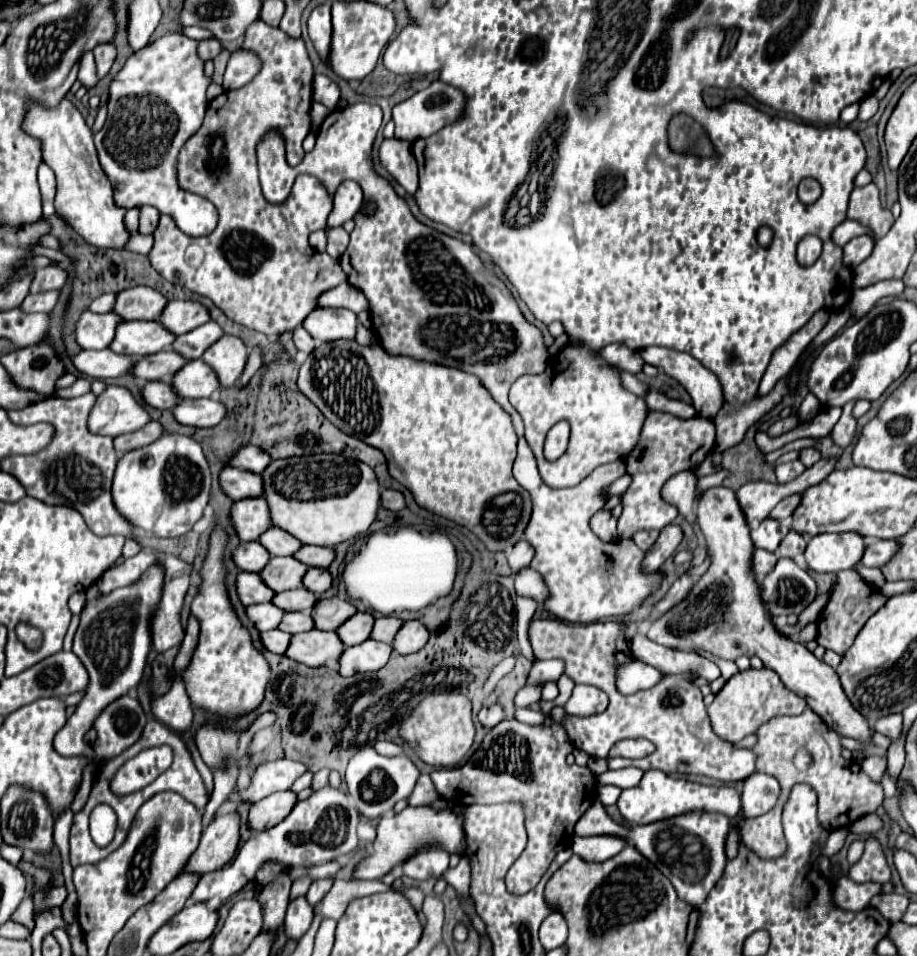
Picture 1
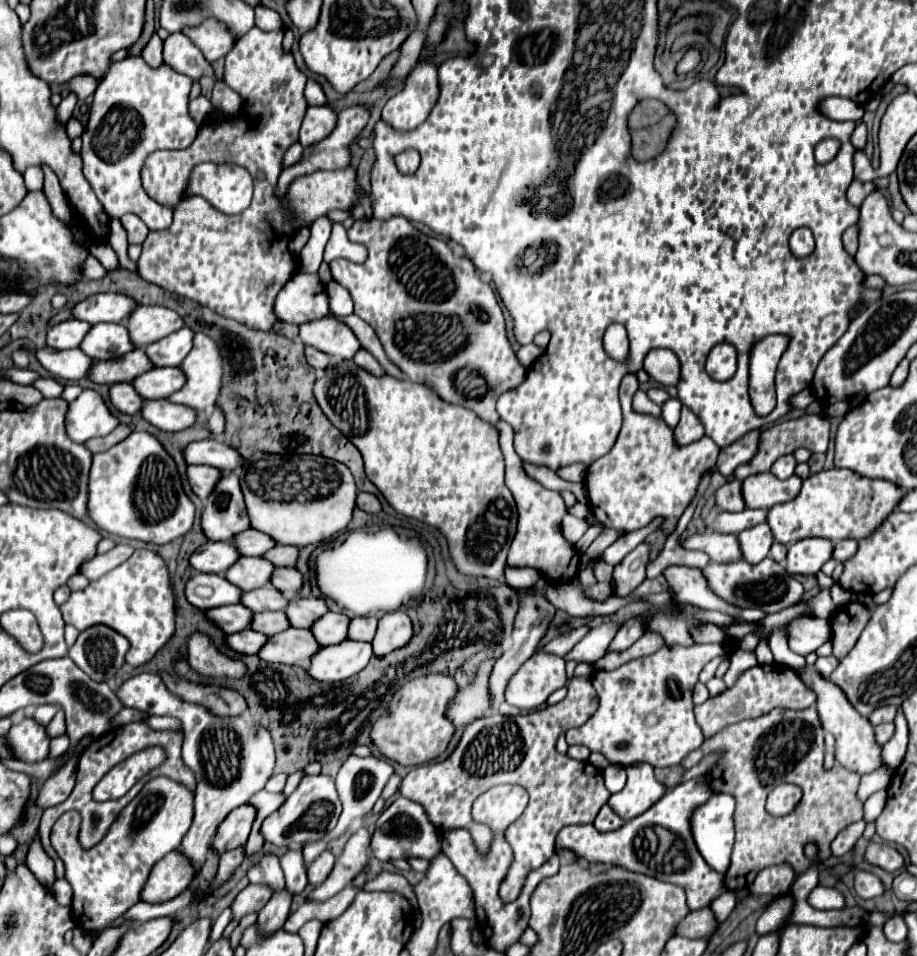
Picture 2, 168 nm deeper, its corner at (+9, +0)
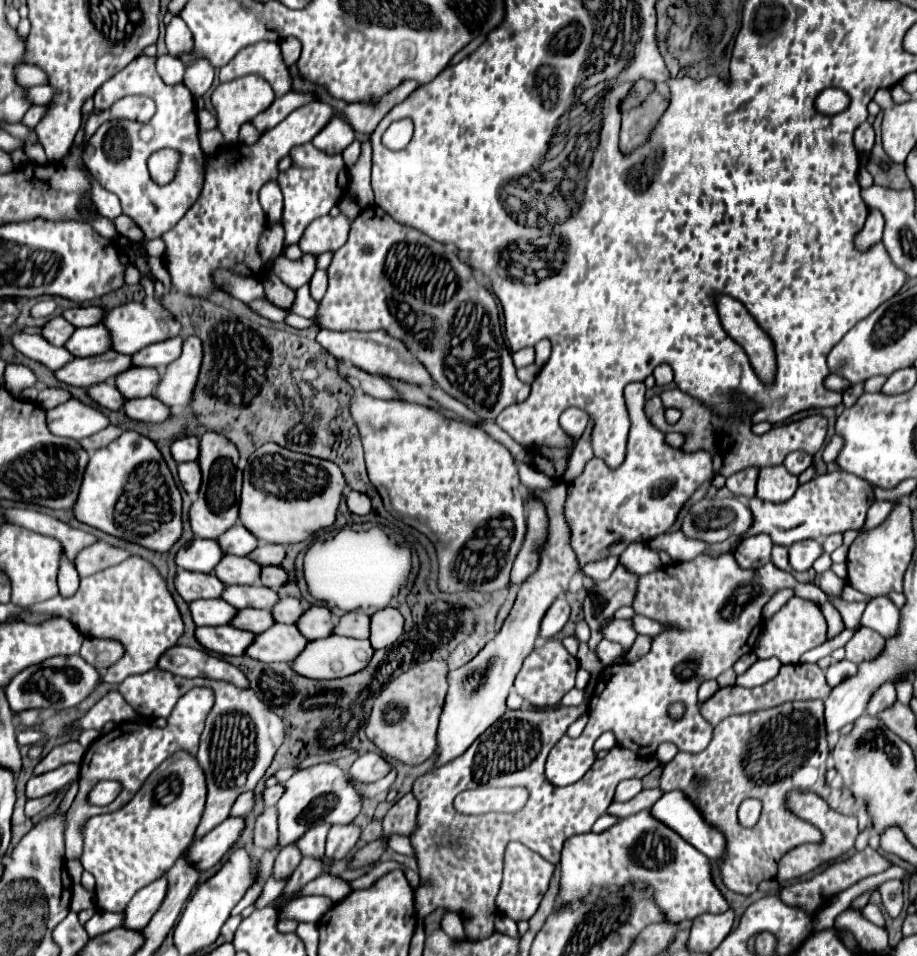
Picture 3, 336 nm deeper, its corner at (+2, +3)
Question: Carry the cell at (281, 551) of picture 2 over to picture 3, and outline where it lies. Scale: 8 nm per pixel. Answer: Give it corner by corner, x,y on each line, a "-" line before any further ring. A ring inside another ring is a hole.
260,544
256,550
252,550
248,554
250,560
254,560
260,566
280,566
280,562
284,560
284,546
278,544

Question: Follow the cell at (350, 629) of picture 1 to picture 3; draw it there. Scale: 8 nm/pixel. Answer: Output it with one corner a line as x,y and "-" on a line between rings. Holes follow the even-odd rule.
310,606
296,622
296,628
308,640
326,638
332,634
332,612
324,606

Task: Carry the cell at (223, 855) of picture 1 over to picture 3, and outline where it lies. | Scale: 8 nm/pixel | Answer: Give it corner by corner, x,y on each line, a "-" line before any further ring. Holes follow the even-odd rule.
154,880
152,884
148,884
146,888
142,888
124,908
124,922
122,928
128,930
140,930
144,928
144,924
148,924
148,920
152,918
152,912
156,912
160,900
164,900
164,884
166,880

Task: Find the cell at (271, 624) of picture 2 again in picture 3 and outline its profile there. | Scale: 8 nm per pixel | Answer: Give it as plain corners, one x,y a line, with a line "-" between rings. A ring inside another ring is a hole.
244,608
240,610
232,622
230,622
234,628
240,628
240,630
248,630
252,634
260,634
264,630
268,630
274,620
272,620
272,614
268,610
254,610
254,608

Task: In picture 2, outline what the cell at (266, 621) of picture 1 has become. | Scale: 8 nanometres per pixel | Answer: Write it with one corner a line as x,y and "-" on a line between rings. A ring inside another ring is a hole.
229,605
229,607
215,607
209,609
209,619
215,621
217,627
221,627
225,633
239,633
247,627
251,627
253,621
253,611
243,605

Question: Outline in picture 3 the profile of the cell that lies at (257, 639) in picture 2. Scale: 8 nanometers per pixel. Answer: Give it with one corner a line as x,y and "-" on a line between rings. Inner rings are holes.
200,626
196,628
196,640
212,652
228,654
228,656
242,656
248,644
254,640
252,632
244,632
238,628
226,626

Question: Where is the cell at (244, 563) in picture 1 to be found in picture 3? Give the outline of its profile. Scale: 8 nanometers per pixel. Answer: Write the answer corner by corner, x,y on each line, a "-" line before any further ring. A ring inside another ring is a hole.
194,538
176,552
176,564
192,572
212,572
222,556
216,540

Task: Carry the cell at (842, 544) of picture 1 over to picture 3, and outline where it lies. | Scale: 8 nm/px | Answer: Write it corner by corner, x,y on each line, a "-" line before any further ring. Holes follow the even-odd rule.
804,540
804,542
796,542
790,548
790,566
798,572
812,568
814,560
822,554
820,542
816,540

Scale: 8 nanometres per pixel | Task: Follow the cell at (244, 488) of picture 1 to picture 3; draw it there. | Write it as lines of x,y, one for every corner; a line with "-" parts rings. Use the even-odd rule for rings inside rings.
196,462
178,464
178,478
188,494
196,494
200,488
200,466

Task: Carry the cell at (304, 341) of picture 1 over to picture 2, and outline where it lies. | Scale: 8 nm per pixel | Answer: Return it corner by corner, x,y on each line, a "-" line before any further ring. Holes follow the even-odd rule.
305,345
305,359
307,359
307,363
309,363
311,367
315,367
315,369
325,369
325,367
329,367
327,355
321,353
321,351
317,351
315,347
309,347
309,345

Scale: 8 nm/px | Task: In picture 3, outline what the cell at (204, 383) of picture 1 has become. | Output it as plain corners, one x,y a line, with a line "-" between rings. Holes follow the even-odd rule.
128,368
114,378
114,384
120,390
120,394
126,400
130,400
152,396
158,380
160,376
154,368

